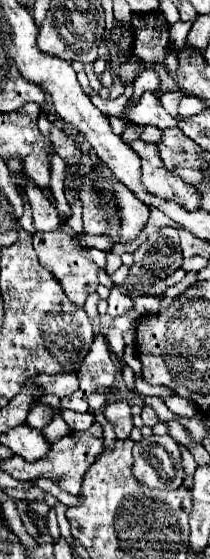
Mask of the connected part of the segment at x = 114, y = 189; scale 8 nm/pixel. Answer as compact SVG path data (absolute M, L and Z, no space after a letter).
M113 182L109 192L115 198L115 206L119 208L119 218L121 218L121 226L123 226L123 234L121 234L119 242L129 244L133 240L137 240L137 236L145 228L145 224L149 220L149 208L141 200L135 200L135 196L131 196L131 192L127 190L125 184Z

